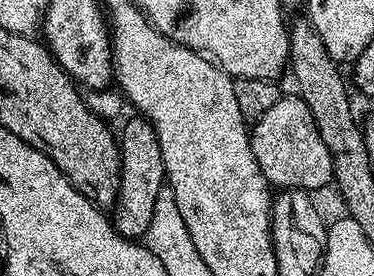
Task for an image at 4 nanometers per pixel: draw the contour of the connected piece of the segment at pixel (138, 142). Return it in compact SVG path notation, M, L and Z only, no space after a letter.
M134 117L123 127L118 136L119 145L119 212L113 215L116 231L126 239L139 241L144 238L153 221L153 205L157 205L157 193L165 185L165 161L161 161L161 149L152 123L142 117Z

